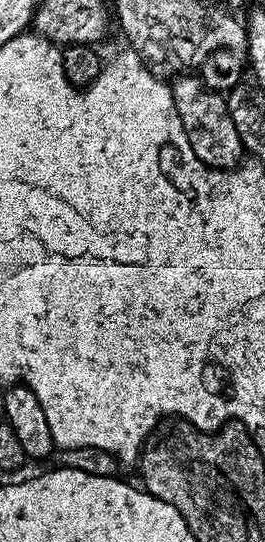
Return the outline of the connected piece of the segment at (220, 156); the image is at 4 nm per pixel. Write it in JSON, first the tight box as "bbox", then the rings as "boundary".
{"bbox":[170,76,245,170],"boundary":[[[199,76],[176,77],[170,83],[170,88],[177,116],[181,116],[185,136],[189,136],[193,152],[197,152],[197,160],[201,160],[212,170],[229,170],[240,165],[244,161],[245,151],[227,107],[226,97],[207,88]]]}

